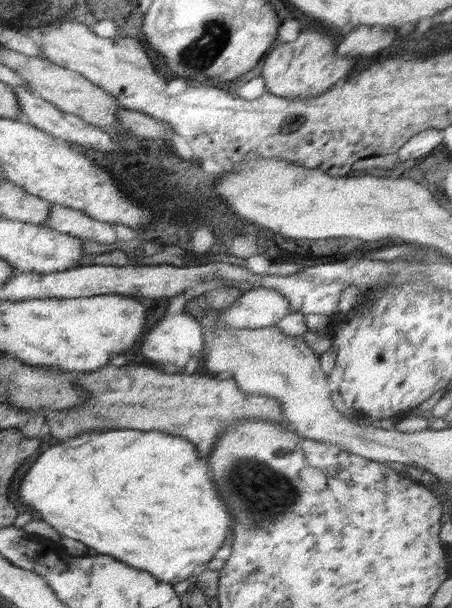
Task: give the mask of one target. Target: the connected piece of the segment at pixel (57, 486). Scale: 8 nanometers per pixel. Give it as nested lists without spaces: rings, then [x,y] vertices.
[[[136,429],[86,431],[86,433],[80,433],[74,438],[60,441],[60,443],[44,451],[22,479],[18,489],[18,497],[23,505],[32,507],[33,511],[37,511],[40,519],[50,524],[65,538],[80,541],[88,548],[95,549],[98,554],[110,555],[135,569],[148,571],[158,581],[171,584],[180,583],[180,581],[184,581],[196,573],[195,571],[202,563],[208,564],[210,562],[210,559],[216,555],[216,551],[222,547],[222,543],[226,541],[230,527],[232,527],[232,515],[230,515],[226,503],[220,499],[218,487],[214,489],[214,481],[208,477],[208,463],[198,453],[194,453],[194,449],[194,443],[188,439],[160,433],[160,431]]]

